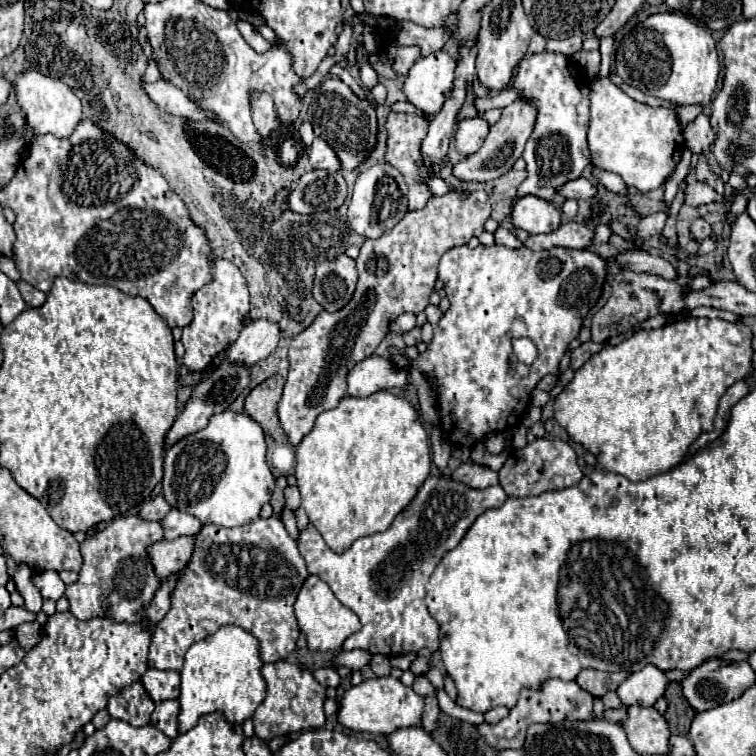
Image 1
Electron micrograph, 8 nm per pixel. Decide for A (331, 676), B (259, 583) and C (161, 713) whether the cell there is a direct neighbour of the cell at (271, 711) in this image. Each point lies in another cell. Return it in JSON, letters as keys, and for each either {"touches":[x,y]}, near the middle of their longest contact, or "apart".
{"A":{"touches":[317,680]},"B":{"touches":[276,661]},"C":"apart"}

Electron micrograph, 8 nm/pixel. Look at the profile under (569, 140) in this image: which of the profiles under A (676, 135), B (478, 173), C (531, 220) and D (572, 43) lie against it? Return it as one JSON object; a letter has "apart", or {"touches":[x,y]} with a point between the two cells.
{"A":{"touches":[588,125]},"B":{"touches":[533,122]},"C":{"touches":[534,196]},"D":{"touches":[558,52]}}

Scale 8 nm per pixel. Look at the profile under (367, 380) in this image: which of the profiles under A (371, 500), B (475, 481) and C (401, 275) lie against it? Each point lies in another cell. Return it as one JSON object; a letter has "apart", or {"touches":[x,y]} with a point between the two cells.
{"A":{"touches":[366,396]},"B":"apart","C":{"touches":[352,368]}}

